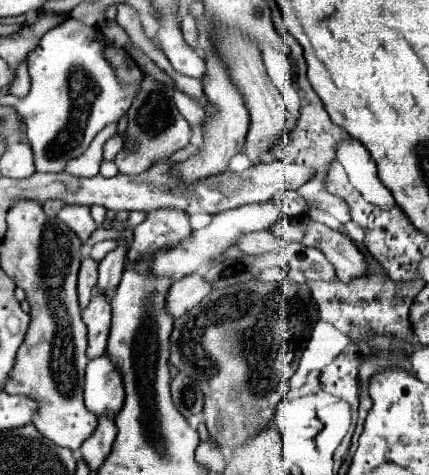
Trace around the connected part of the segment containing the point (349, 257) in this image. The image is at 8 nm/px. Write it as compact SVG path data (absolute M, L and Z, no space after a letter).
M306 217L306 219L296 219L296 221L292 221L292 219L282 219L282 221L278 223L278 227L274 227L272 233L278 235L278 237L282 237L282 239L288 239L288 241L302 243L302 245L306 245L306 247L316 247L316 249L320 249L322 253L326 253L328 261L334 265L336 275L338 275L338 279L340 279L342 283L350 283L350 279L358 279L358 277L362 277L362 275L368 275L368 271L370 271L370 269L368 269L366 255L358 249L356 243L352 243L352 241L350 241L346 235L342 235L340 231L334 231L334 229L326 227L324 223L316 223L316 221L312 221L310 217Z

